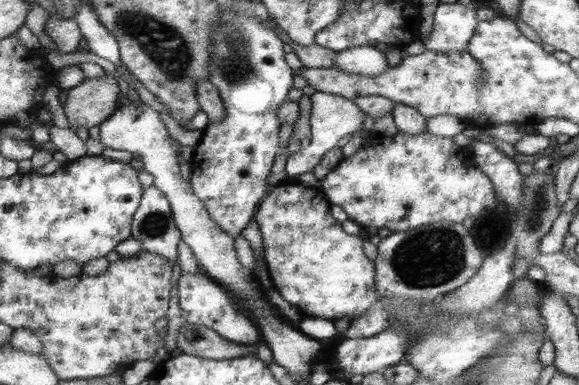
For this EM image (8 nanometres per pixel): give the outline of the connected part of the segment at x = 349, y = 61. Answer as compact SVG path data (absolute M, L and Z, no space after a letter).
M356 46L337 52L332 67L364 76L378 76L390 68L383 53L372 46Z

